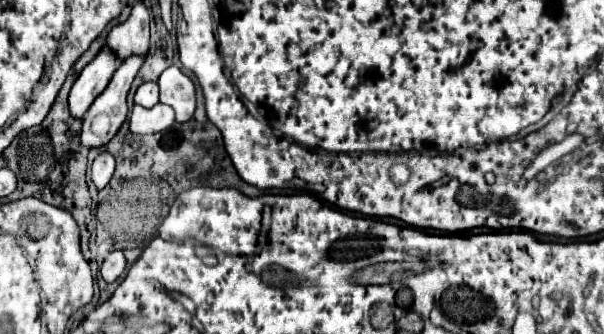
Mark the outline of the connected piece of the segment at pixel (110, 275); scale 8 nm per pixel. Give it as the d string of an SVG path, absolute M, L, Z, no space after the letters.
M112 251L104 259L104 263L100 267L100 275L102 275L102 279L106 283L112 283L112 281L116 281L124 273L124 269L126 269L126 257L124 257L124 253L122 251Z

